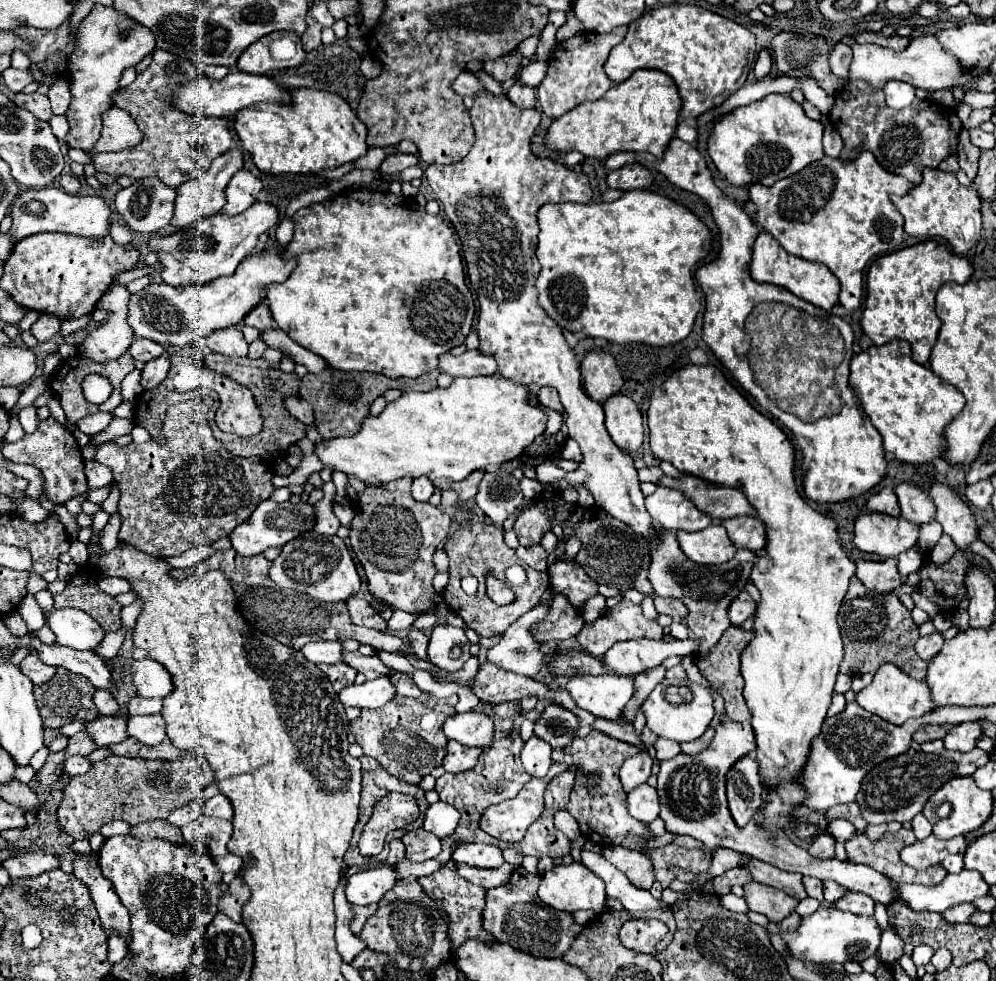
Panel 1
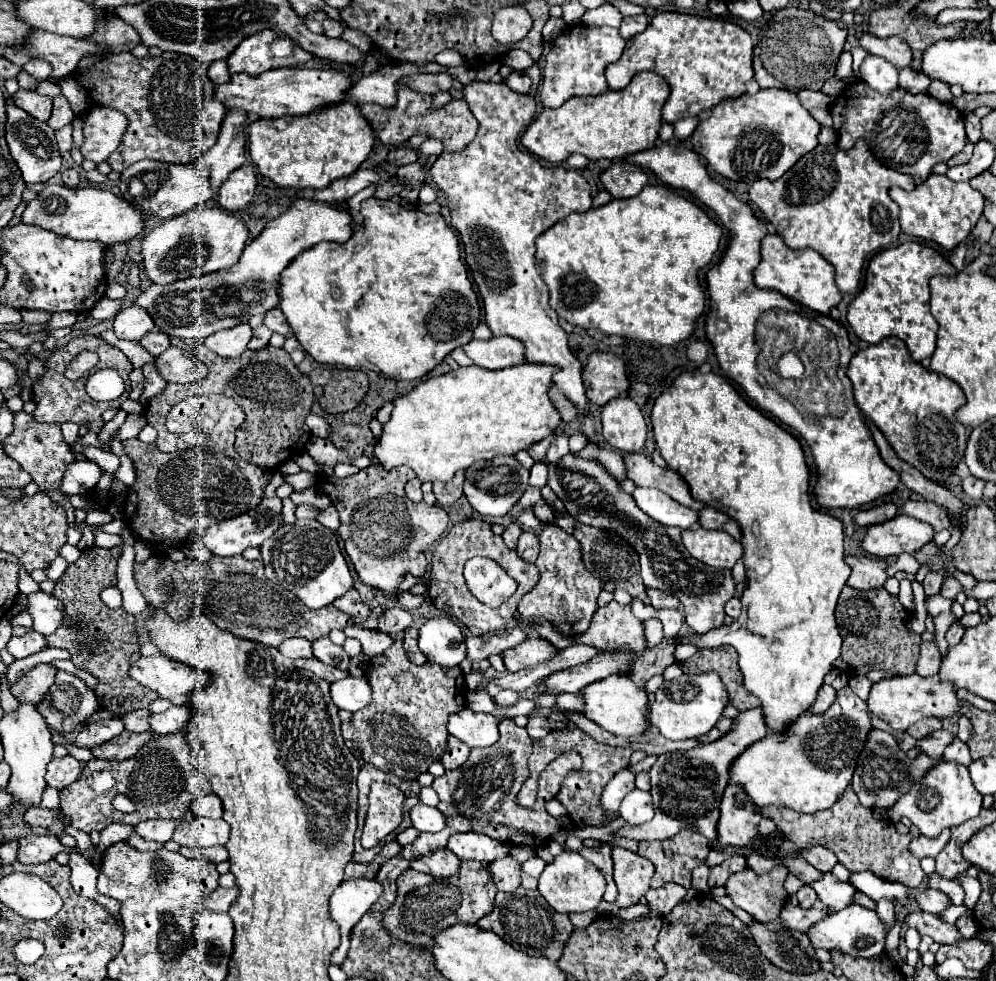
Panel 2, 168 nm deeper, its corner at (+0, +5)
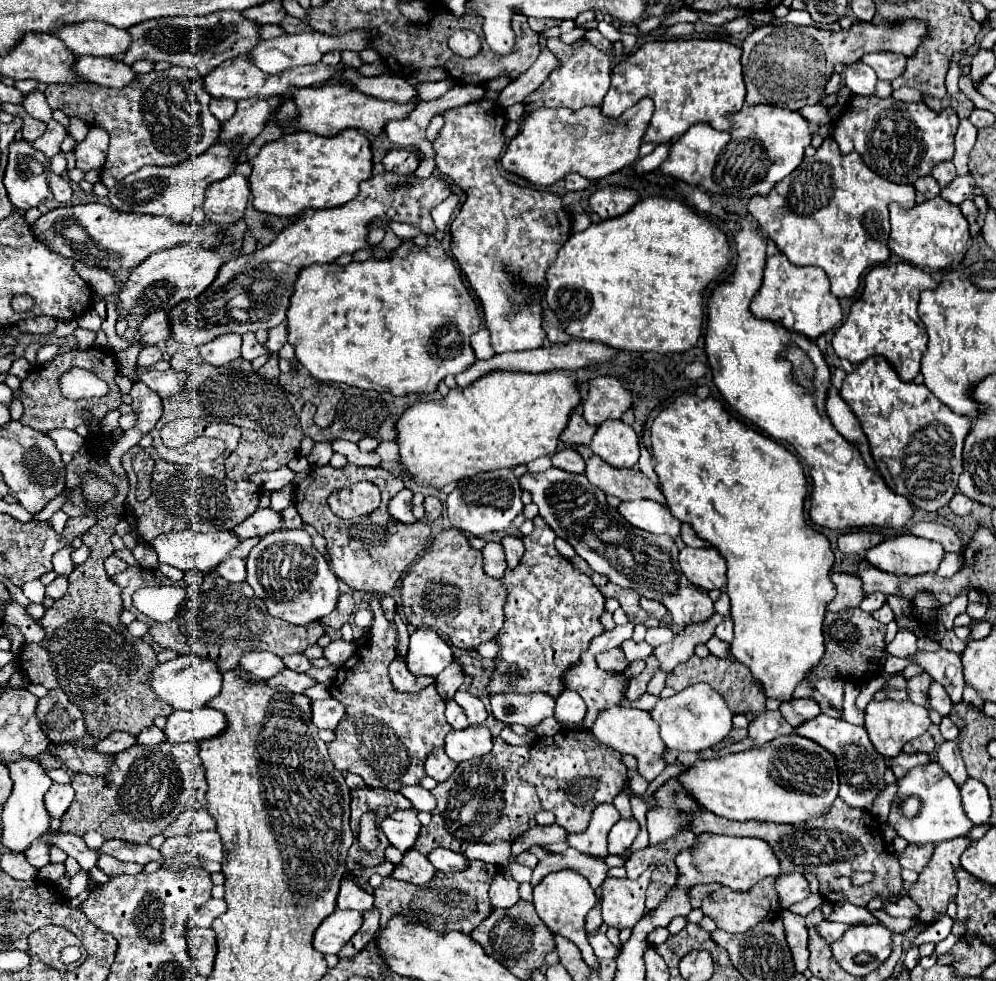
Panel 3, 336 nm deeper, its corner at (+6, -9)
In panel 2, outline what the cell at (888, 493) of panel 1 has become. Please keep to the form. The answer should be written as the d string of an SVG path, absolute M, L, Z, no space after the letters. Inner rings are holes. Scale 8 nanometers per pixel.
M886 502L886 504L880 504L880 506L872 506L868 510L860 510L854 520L860 524L860 526L872 526L872 524L878 524L878 522L886 522L890 518L894 518L898 514L896 506L892 502Z

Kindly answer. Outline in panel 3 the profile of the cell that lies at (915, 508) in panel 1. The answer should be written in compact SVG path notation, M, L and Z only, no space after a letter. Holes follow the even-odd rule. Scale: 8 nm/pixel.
M918 522L916 526L910 528L910 532L914 536L940 542L946 552L954 552L954 554L962 554L964 552L964 540L952 528L948 528L944 524L938 524L938 522Z

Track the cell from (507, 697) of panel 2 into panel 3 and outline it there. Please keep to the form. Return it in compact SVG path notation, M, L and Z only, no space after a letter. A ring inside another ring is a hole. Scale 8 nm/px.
M458 692L454 696L454 700L456 700L456 704L460 704L464 708L464 714L470 724L484 724L484 720L488 718L484 704L476 696L472 696L468 692Z

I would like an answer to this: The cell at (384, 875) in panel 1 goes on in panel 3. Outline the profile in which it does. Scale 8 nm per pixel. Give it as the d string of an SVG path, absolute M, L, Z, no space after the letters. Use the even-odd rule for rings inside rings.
M334 910L314 932L312 946L322 954L338 954L340 948L360 930L362 914L356 910Z

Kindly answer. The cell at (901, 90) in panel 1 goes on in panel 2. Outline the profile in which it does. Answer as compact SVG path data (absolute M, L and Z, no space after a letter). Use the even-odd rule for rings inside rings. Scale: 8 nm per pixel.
M866 56L860 66L860 78L882 94L894 92L894 88L898 88L898 70L880 56Z

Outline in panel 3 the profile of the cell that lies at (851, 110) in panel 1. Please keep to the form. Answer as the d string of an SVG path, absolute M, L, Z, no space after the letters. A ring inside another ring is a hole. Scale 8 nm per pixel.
M854 96L834 124L834 140L842 154L858 152L878 176L896 184L914 184L916 178L930 174L938 162L952 160L956 128L958 116L952 108L934 112L924 102L906 104L894 98Z

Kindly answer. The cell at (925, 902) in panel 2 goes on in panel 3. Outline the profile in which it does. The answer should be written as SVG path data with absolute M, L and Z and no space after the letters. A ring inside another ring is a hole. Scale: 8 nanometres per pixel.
M900 896L900 898L888 900L884 904L884 910L890 916L906 916L906 918L916 918L918 912L920 912L916 902L912 902L912 898L908 898L908 896Z

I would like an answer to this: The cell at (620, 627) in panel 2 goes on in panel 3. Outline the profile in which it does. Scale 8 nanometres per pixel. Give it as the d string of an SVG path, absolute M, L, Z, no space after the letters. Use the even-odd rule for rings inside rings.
M620 646L614 648L614 650L608 650L608 652L596 654L596 664L602 670L614 670L614 672L622 672L628 666L628 662L626 662L624 652L622 652Z

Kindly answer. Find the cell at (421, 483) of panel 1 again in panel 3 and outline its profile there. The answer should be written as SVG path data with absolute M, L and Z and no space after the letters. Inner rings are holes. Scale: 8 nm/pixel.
M404 488L402 492L398 492L390 502L388 502L388 510L392 514L392 518L396 518L402 524L412 524L416 522L416 518L412 516L412 490Z

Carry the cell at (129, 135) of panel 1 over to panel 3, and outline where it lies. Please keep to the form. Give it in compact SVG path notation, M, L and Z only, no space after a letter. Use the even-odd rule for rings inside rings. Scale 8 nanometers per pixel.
M92 126L86 140L74 148L76 166L84 172L98 170L106 162L106 152L108 152L108 132L100 126Z

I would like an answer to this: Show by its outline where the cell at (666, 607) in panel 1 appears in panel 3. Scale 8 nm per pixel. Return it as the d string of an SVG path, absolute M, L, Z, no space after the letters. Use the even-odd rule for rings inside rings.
M640 598L640 606L648 612L648 616L652 616L652 618L658 618L658 620L664 620L664 616L666 616L666 608L664 608L664 604L660 604L660 602L656 602L656 600L648 600L648 598Z

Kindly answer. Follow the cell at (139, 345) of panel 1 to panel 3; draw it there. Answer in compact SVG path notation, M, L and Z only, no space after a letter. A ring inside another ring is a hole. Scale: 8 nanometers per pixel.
M144 346L144 350L138 356L138 366L142 370L146 370L146 368L150 368L152 364L156 364L160 360L162 360L162 352L156 346Z

